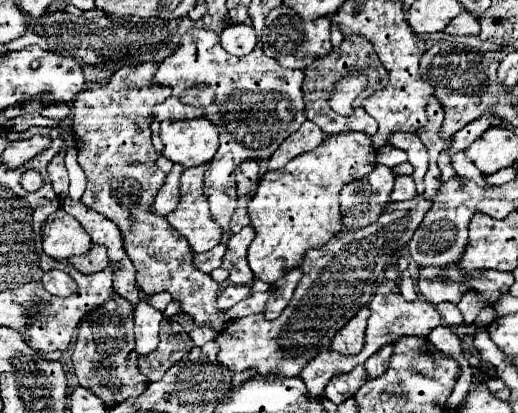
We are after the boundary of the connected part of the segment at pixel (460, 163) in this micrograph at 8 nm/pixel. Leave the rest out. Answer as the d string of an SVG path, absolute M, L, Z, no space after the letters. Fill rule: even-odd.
M459 152L459 156L453 156L453 168L463 178L475 180L477 184L487 184L483 178L471 178L471 160L467 160L467 156L463 152Z

